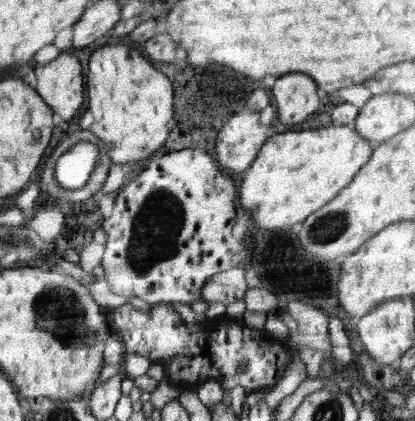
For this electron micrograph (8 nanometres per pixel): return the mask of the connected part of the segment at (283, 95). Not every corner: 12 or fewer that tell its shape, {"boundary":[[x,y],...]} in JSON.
{"boundary":[[286,74],[270,89],[282,124],[320,108],[313,76]]}

